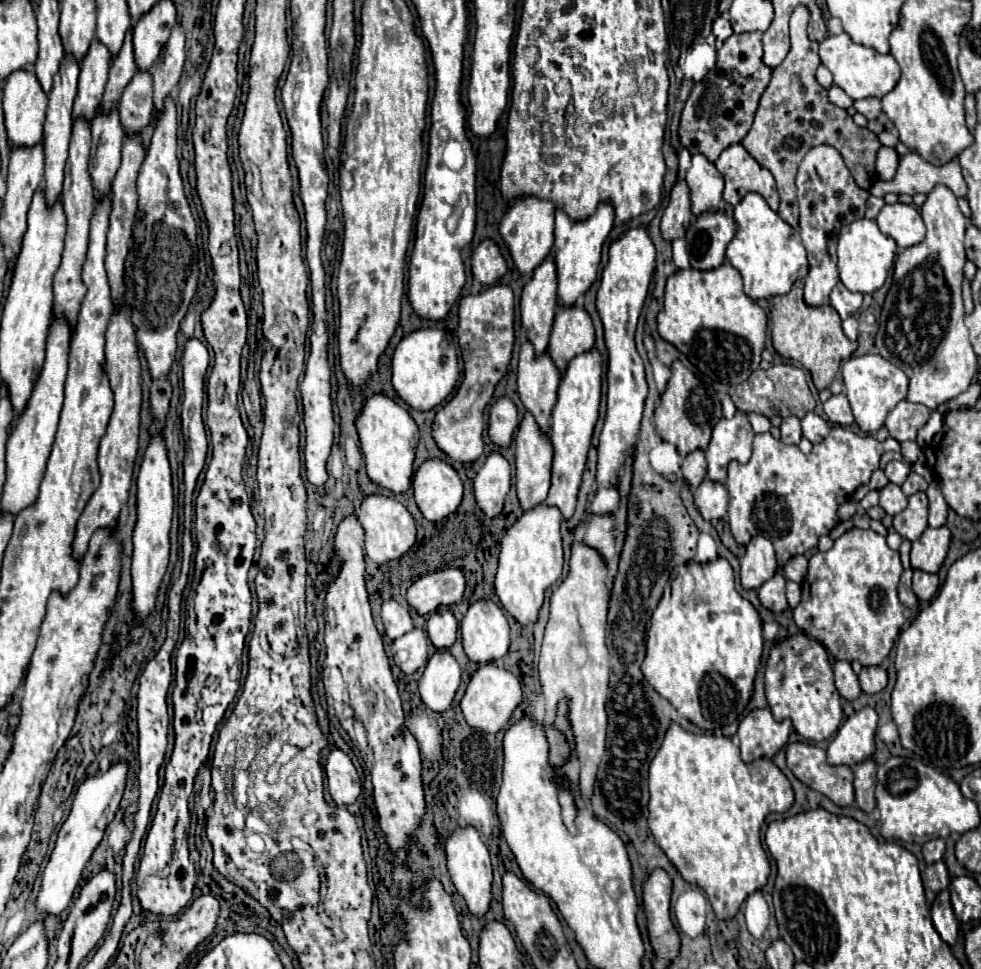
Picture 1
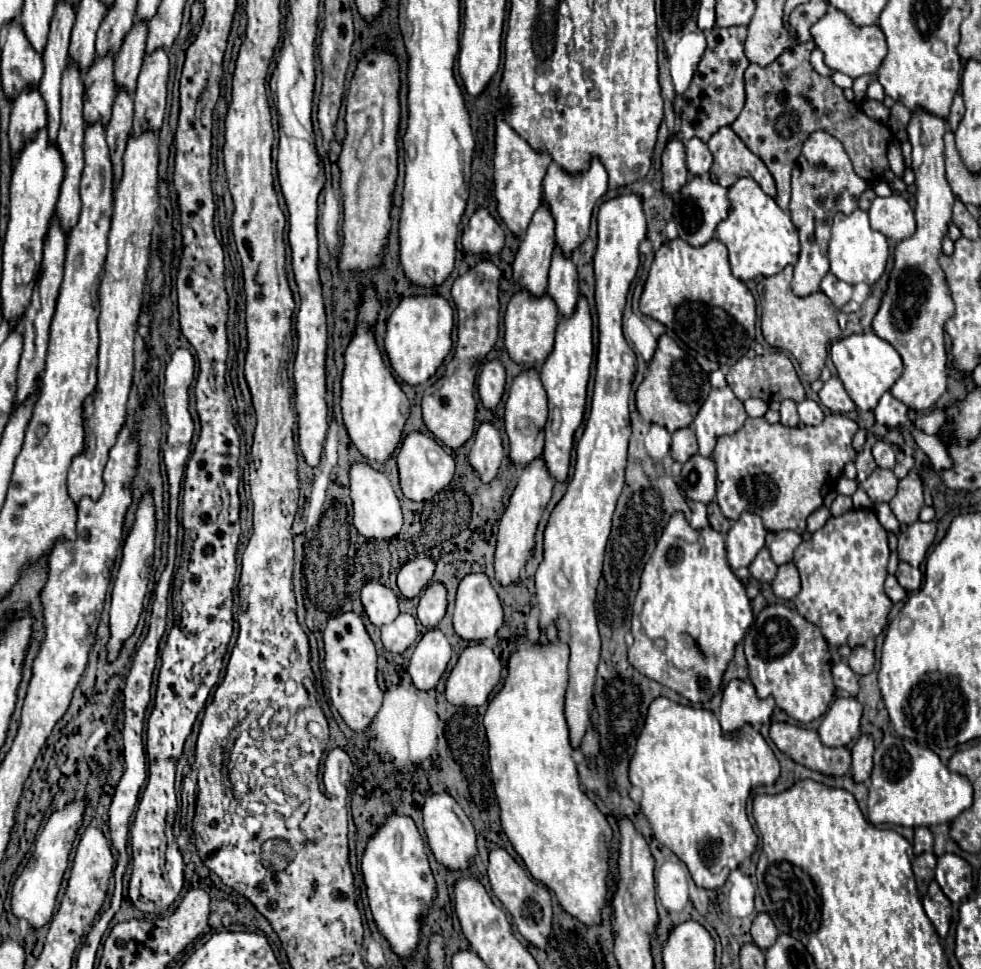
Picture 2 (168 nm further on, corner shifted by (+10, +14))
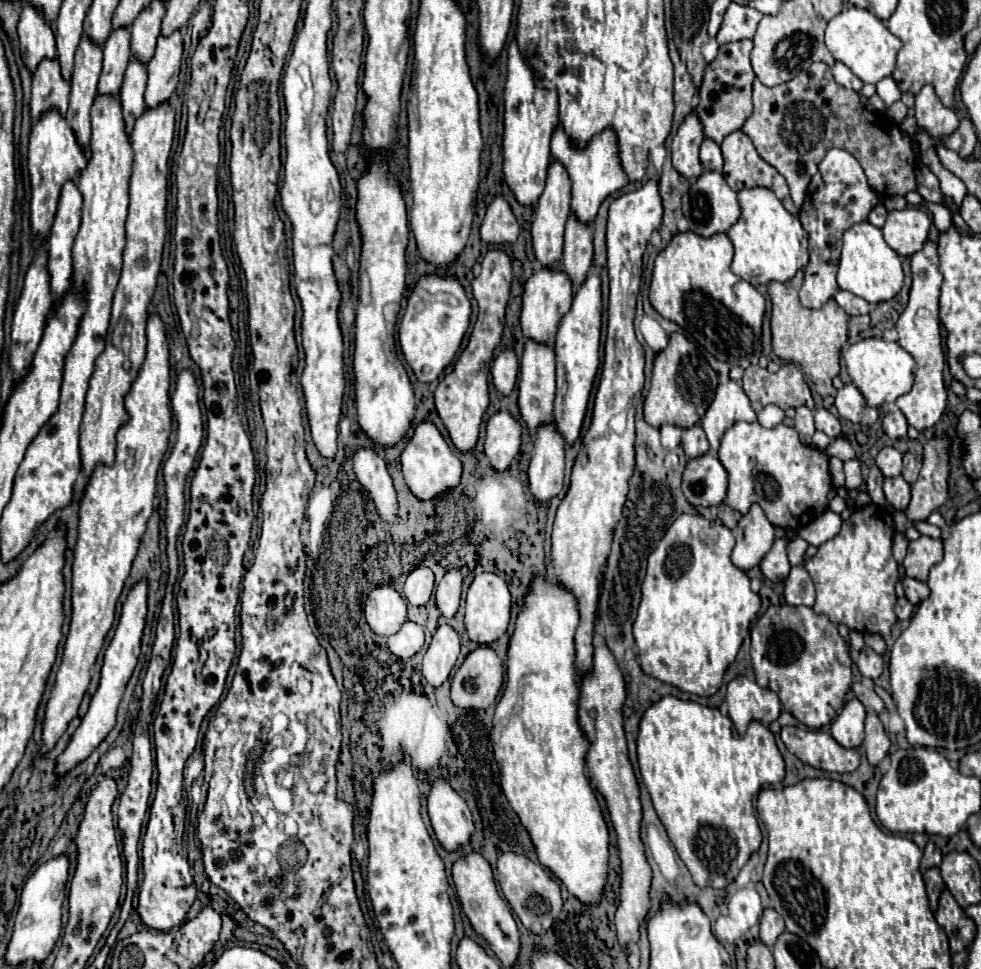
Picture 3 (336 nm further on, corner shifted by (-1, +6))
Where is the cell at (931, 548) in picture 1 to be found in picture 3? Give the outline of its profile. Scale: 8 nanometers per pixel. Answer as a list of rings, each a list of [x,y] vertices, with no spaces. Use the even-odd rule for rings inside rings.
[[[920,536],[918,540],[910,542],[904,558],[906,576],[926,582],[930,568],[942,560],[942,552],[942,540],[934,540],[930,536]]]

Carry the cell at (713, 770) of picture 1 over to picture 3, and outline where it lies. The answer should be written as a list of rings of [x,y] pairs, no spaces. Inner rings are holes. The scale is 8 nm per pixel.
[[[664,696],[652,704],[640,720],[638,764],[658,818],[662,820],[680,860],[690,870],[694,884],[702,888],[726,888],[762,842],[752,798],[764,786],[778,784],[784,778],[784,758],[776,746],[774,734],[768,726],[756,720],[748,724],[744,734],[738,734],[732,720],[722,716],[718,708],[700,706],[698,702],[680,700],[676,696]]]

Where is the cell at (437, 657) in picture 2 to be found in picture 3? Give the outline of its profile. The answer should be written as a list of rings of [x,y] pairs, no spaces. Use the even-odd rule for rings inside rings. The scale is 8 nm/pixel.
[[[440,624],[432,636],[432,642],[424,654],[422,674],[432,686],[440,686],[456,664],[460,654],[460,638],[450,624]]]

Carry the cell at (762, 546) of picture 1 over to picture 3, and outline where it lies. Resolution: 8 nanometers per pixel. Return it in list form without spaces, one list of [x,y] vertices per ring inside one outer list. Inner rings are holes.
[[[752,504],[752,508],[740,516],[738,526],[732,532],[736,538],[732,562],[742,570],[758,566],[764,554],[772,548],[772,542],[776,538],[774,526],[768,522],[758,504]]]

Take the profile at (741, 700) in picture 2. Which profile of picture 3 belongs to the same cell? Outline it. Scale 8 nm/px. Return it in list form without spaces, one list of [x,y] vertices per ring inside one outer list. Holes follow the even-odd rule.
[[[738,676],[728,682],[726,704],[728,716],[738,732],[744,732],[752,720],[770,724],[780,714],[780,700],[776,692],[758,686],[746,676]]]

